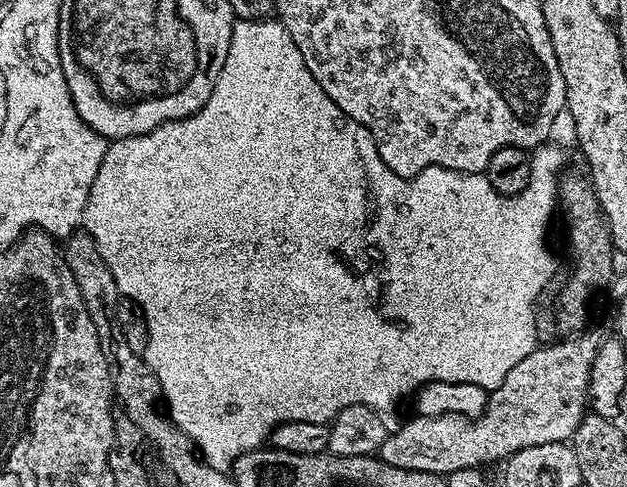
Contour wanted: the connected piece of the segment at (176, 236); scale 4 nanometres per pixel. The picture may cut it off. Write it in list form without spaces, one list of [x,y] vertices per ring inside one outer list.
[[[255,20],[253,22],[235,21],[232,40],[228,48],[228,56],[224,60],[224,68],[216,80],[216,88],[212,88],[212,96],[204,108],[200,108],[192,116],[181,118],[175,122],[165,122],[154,130],[149,130],[146,134],[132,136],[131,138],[119,138],[111,141],[106,148],[106,155],[100,164],[100,172],[96,172],[96,180],[92,180],[90,195],[86,201],[86,207],[82,213],[81,225],[85,233],[90,234],[96,240],[96,248],[100,248],[100,256],[104,256],[104,264],[108,264],[108,272],[112,272],[112,280],[116,280],[116,288],[119,295],[130,298],[138,307],[141,321],[146,325],[146,350],[144,357],[148,368],[160,380],[162,397],[168,417],[178,429],[188,435],[193,440],[195,447],[207,463],[207,465],[220,471],[225,471],[227,467],[235,462],[241,454],[247,454],[250,450],[259,449],[269,439],[275,426],[281,426],[283,422],[320,422],[329,423],[335,419],[342,409],[349,405],[367,405],[368,408],[381,416],[388,416],[394,409],[403,405],[398,395],[405,390],[414,390],[414,382],[422,384],[422,376],[452,376],[453,378],[467,378],[470,382],[482,382],[483,386],[499,386],[539,345],[537,328],[534,324],[535,307],[538,305],[539,298],[545,286],[556,275],[554,268],[554,254],[550,251],[550,246],[546,243],[546,237],[550,234],[550,217],[556,214],[556,207],[560,202],[560,181],[558,173],[562,170],[562,165],[566,162],[566,154],[558,146],[546,144],[537,151],[533,159],[534,167],[528,188],[520,192],[514,198],[506,198],[488,184],[485,176],[477,174],[462,174],[458,170],[445,170],[439,166],[429,166],[419,172],[414,178],[402,178],[380,156],[372,136],[356,120],[352,120],[328,97],[328,92],[316,84],[316,76],[308,72],[308,64],[304,64],[304,56],[296,48],[292,36],[283,28],[281,21],[278,20]]]

